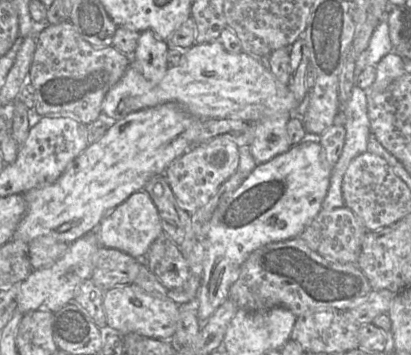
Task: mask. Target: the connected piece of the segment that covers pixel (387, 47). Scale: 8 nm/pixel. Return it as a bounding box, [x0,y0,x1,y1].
[355,18,393,79]

